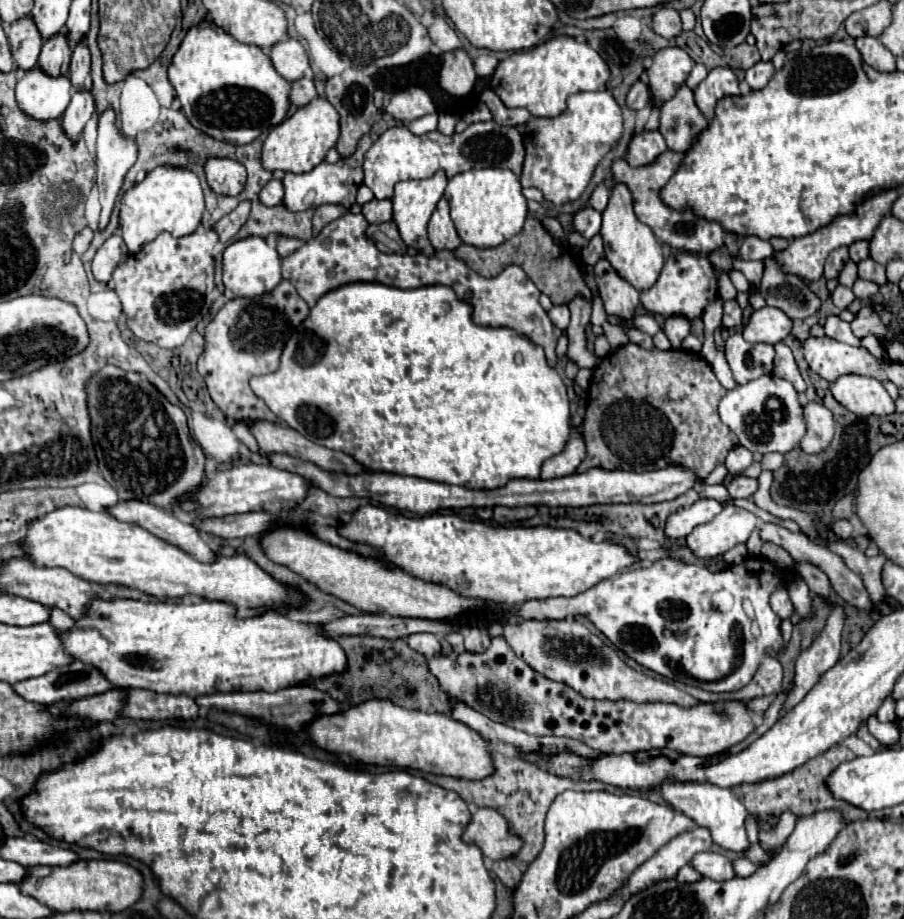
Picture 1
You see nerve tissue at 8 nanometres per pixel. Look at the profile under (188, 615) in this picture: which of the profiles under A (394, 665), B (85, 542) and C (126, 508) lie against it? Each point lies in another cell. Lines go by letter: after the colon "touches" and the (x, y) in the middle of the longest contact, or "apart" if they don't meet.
A: touches (337, 673)
B: touches (236, 607)
C: apart

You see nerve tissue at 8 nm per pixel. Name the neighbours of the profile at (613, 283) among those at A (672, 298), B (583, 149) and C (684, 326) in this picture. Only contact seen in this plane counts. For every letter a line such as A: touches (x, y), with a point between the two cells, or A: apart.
A: touches (639, 298)
B: apart
C: apart

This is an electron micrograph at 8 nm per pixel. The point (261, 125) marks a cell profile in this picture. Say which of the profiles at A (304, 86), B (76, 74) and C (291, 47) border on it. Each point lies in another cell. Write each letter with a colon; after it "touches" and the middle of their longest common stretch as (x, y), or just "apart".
A: touches (289, 94)
B: apart
C: touches (277, 70)

